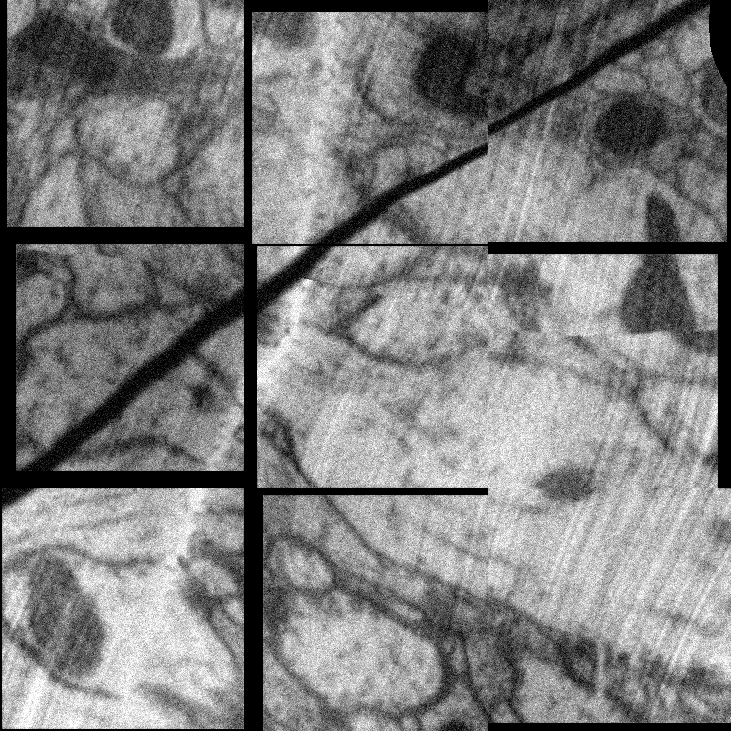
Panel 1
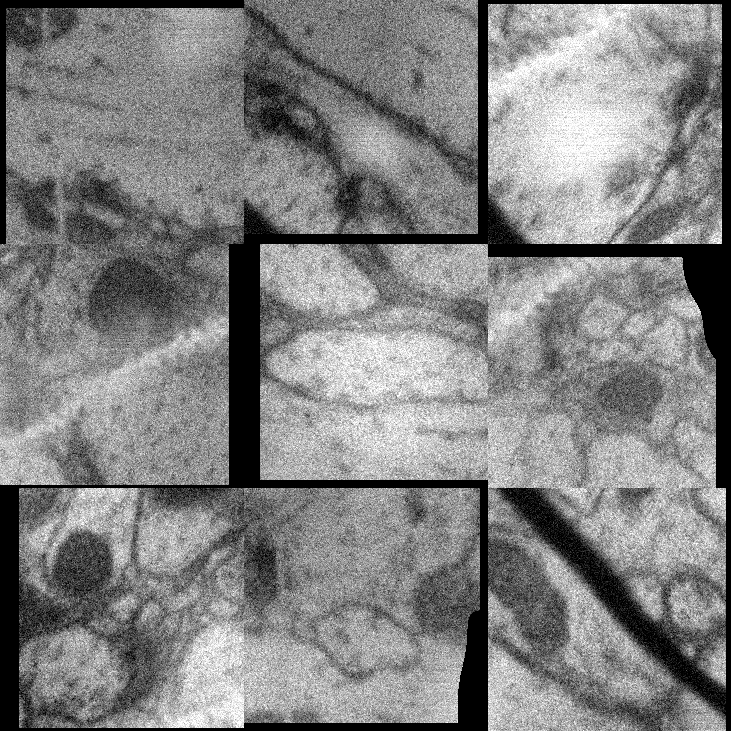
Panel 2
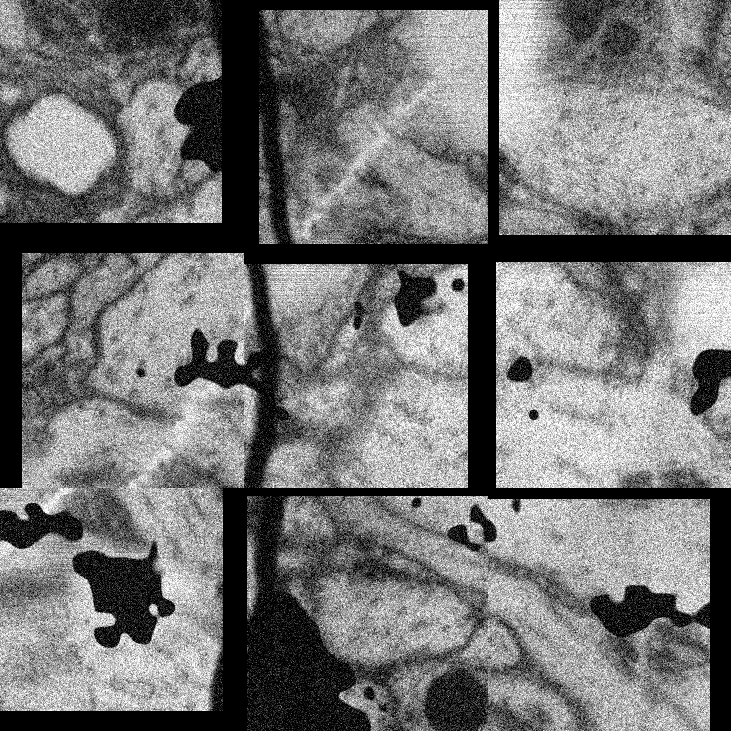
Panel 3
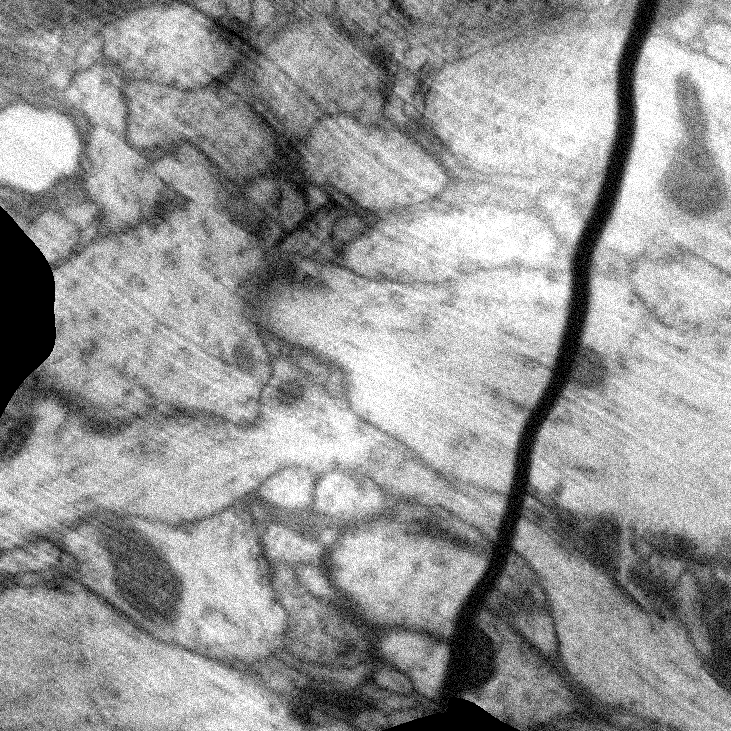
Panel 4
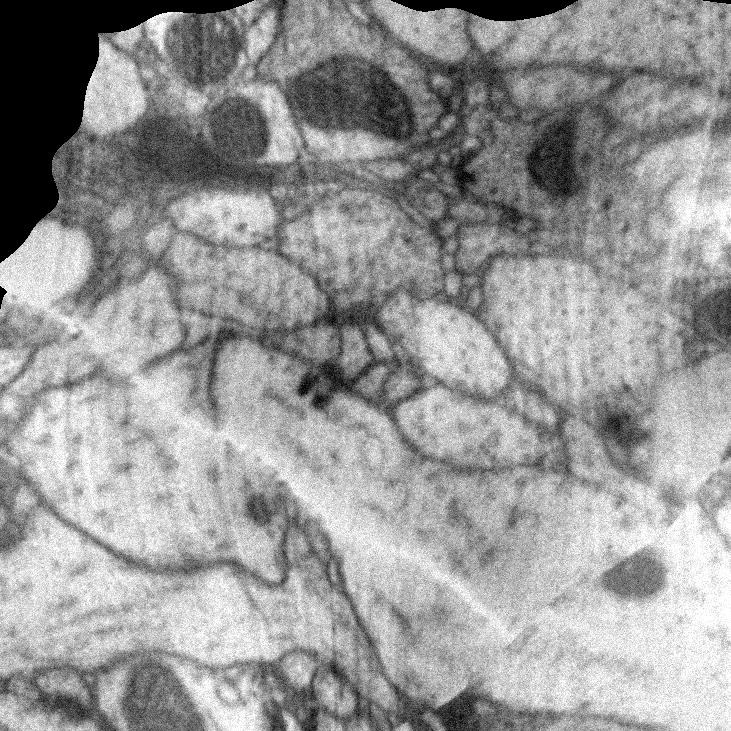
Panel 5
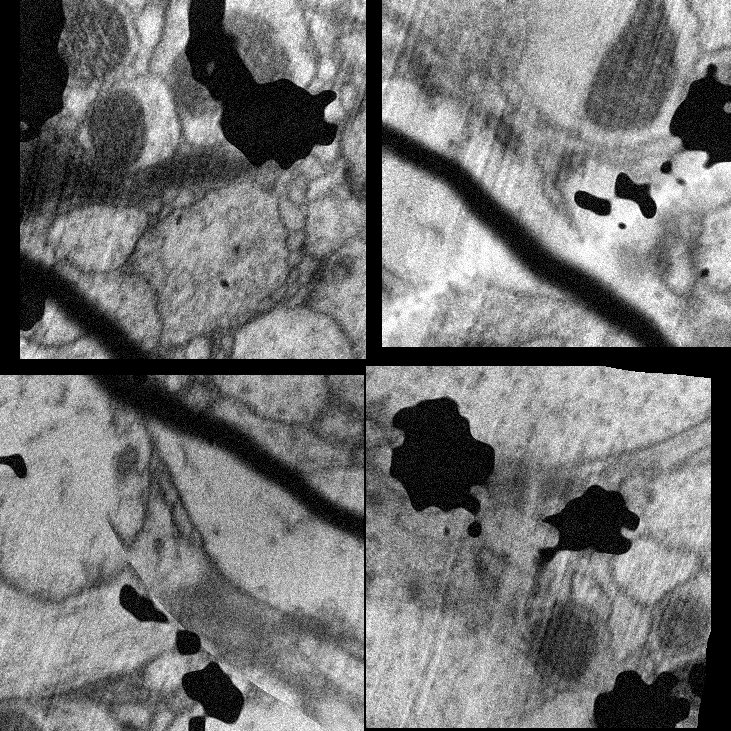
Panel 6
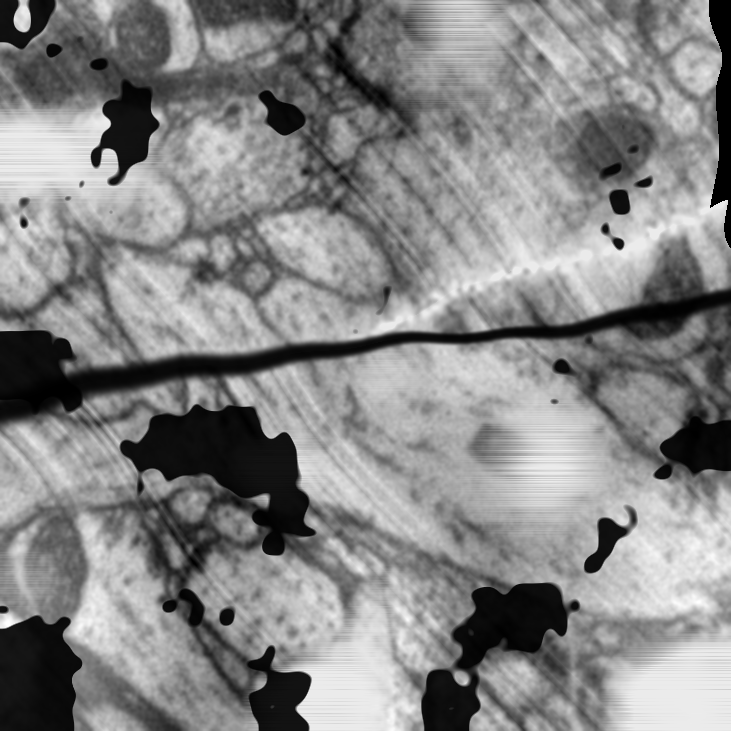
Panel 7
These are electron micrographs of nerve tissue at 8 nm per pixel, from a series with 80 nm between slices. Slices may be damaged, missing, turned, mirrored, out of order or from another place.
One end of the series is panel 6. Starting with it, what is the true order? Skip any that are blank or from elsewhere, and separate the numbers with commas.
6, 7, 5, 1, 4, 2, 3

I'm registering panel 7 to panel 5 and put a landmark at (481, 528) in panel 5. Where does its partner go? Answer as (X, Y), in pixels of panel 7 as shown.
(391, 368)

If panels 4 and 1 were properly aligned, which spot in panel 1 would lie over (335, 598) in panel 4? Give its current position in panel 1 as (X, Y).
(292, 653)

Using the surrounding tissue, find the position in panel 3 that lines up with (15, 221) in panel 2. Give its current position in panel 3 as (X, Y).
(593, 654)

